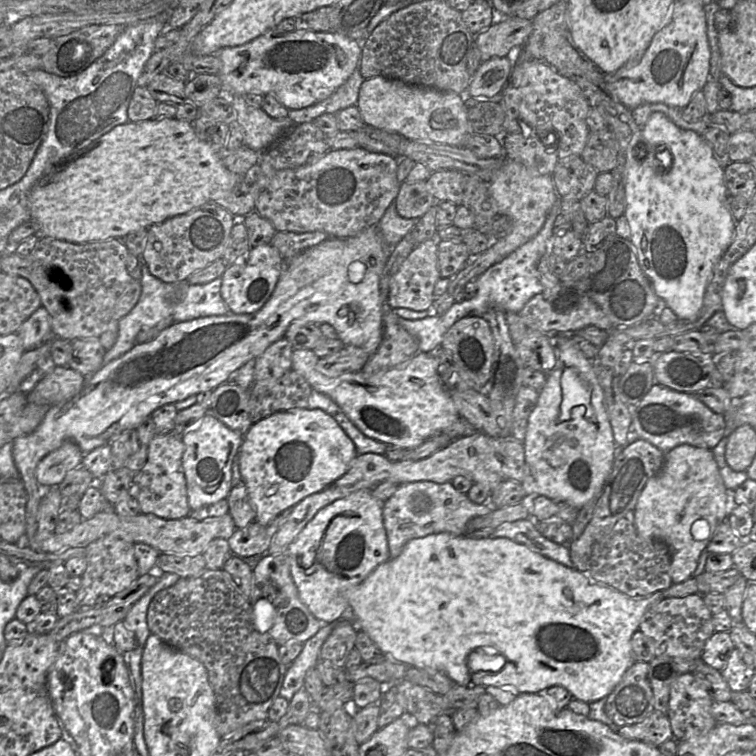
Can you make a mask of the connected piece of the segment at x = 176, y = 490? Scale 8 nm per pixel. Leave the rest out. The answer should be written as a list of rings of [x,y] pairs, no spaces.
[[[171,433],[156,434],[148,444],[148,457],[145,465],[134,478],[134,493],[141,511],[164,519],[180,519],[191,513],[188,502],[187,482],[182,467],[185,445]]]

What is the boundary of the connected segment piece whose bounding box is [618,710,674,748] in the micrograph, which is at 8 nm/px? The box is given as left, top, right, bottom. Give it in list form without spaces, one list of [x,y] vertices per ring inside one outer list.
[[[654,710],[643,721],[620,727],[619,735],[658,747],[674,738],[668,714]]]

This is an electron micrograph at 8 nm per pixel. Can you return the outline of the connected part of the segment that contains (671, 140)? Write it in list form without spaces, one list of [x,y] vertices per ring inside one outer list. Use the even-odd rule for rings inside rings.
[[[654,112],[650,115],[645,125],[642,127],[642,146],[646,148],[647,154],[644,158],[638,159],[635,156],[635,150],[638,145],[638,137],[634,137],[628,145],[625,163],[625,210],[623,216],[628,221],[630,227],[629,240],[632,242],[640,267],[650,280],[655,294],[669,307],[678,317],[679,320],[688,319],[695,315],[701,308],[703,297],[708,282],[711,279],[713,268],[729,247],[735,235],[735,226],[731,214],[727,208],[727,189],[724,182],[724,165],[729,161],[721,161],[714,154],[711,145],[699,133],[682,129],[675,125],[663,112]],[[661,149],[667,149],[672,155],[672,166],[664,173],[656,169],[656,154]]]

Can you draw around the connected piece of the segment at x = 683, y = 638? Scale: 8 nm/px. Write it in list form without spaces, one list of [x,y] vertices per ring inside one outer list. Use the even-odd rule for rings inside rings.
[[[689,594],[669,597],[652,604],[643,615],[639,631],[654,643],[654,656],[667,655],[684,659],[698,659],[708,639],[715,632],[713,614],[707,608],[703,595]]]

